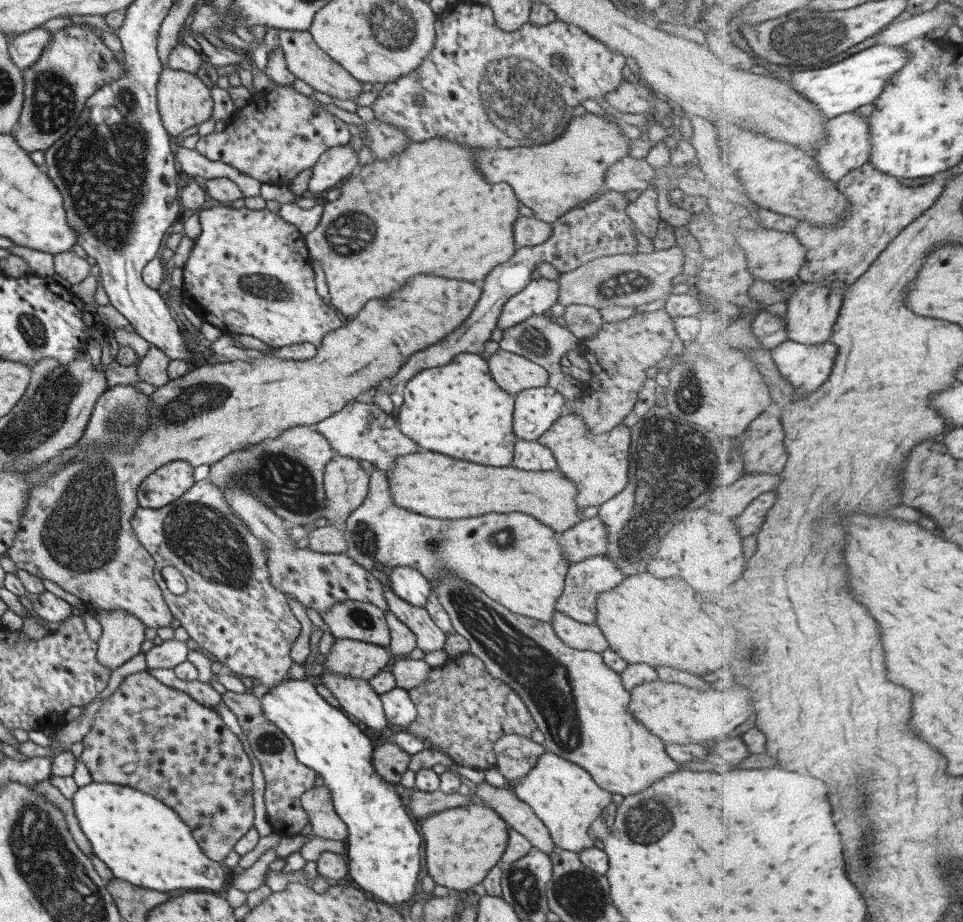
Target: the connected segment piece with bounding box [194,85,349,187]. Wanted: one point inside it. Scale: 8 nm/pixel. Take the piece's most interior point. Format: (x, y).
(276, 135)

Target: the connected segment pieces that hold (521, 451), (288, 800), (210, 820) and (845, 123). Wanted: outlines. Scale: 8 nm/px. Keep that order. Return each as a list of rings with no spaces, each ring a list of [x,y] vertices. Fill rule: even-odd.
[[[515,440],[513,458],[510,465],[525,471],[545,472],[556,470],[557,463],[549,448],[539,444],[536,440]]]
[[[225,691],[221,701],[235,715],[237,723],[249,744],[253,756],[258,760],[264,778],[264,806],[271,832],[277,836],[293,836],[307,824],[308,816],[300,803],[301,795],[315,784],[315,771],[303,766],[293,752],[291,741],[261,713],[260,700],[250,692]]]
[[[146,670],[141,672],[133,672],[128,674],[119,686],[106,698],[99,703],[99,709],[93,716],[89,731],[80,740],[83,745],[82,752],[78,759],[83,762],[91,780],[96,783],[111,783],[125,785],[135,790],[147,793],[149,796],[155,797],[162,801],[164,805],[173,809],[183,823],[185,823],[191,831],[191,836],[199,845],[200,850],[212,861],[222,863],[224,858],[229,854],[235,846],[235,842],[241,838],[251,827],[253,827],[253,798],[251,797],[251,763],[245,754],[241,742],[238,738],[225,726],[221,718],[216,712],[209,707],[202,706],[195,702],[187,693],[169,688],[167,685],[161,684],[159,680],[151,676]]]
[[[853,112],[846,113],[829,119],[826,130],[828,131],[829,141],[825,145],[820,145],[819,150],[815,150],[812,154],[829,180],[838,183],[857,168],[862,168],[866,163],[870,162],[874,140],[870,134],[869,117],[861,118],[861,116]]]

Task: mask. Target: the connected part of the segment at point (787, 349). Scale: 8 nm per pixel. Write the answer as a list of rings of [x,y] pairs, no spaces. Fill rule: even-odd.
[[[789,338],[771,351],[781,377],[793,386],[799,396],[807,396],[807,394],[822,388],[827,380],[830,380],[831,373],[838,360],[839,346],[830,340],[823,344],[801,344],[799,341]]]

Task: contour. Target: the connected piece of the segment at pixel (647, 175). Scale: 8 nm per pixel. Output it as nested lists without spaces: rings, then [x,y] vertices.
[[[625,156],[617,160],[603,174],[605,190],[626,193],[628,190],[641,192],[653,183],[652,168],[643,160]]]

